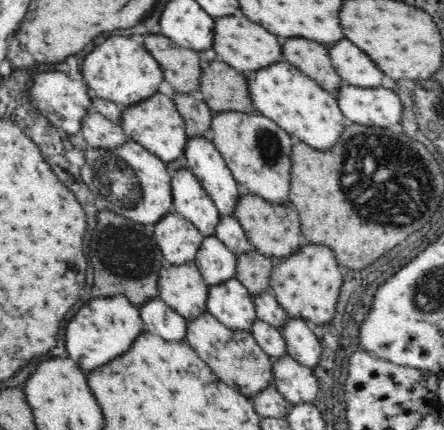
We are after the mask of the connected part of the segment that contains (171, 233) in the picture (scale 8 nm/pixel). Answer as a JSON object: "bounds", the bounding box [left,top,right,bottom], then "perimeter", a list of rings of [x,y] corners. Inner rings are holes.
{"bounds":[154,212,205,264],"perimeter":[[[170,212],[154,225],[154,238],[170,264],[193,262],[205,236],[183,216]]]}

